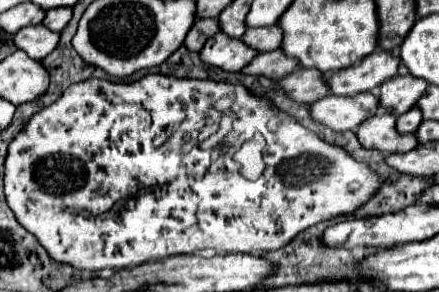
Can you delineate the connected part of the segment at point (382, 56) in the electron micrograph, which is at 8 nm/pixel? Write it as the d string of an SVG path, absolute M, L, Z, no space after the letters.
M373 51L363 61L327 75L327 83L333 95L355 95L363 91L373 91L383 85L383 81L397 75L401 59L391 51Z

